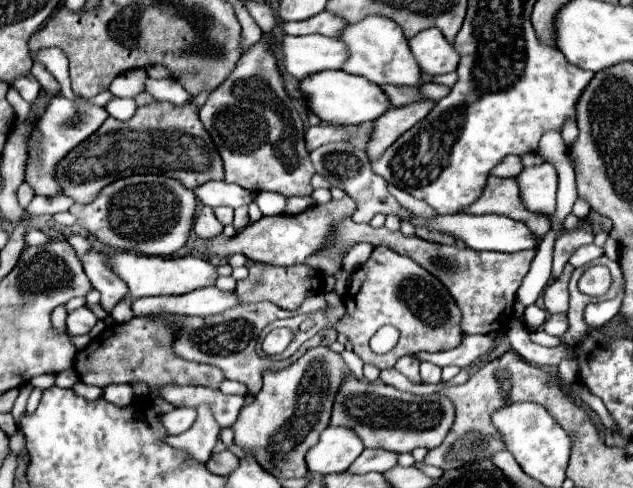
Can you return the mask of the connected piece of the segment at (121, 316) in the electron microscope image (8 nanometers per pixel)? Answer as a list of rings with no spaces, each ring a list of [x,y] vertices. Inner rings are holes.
[[[125,296],[113,310],[111,310],[111,316],[115,318],[115,322],[127,322],[133,314],[131,314],[131,302],[133,298],[131,296]]]

